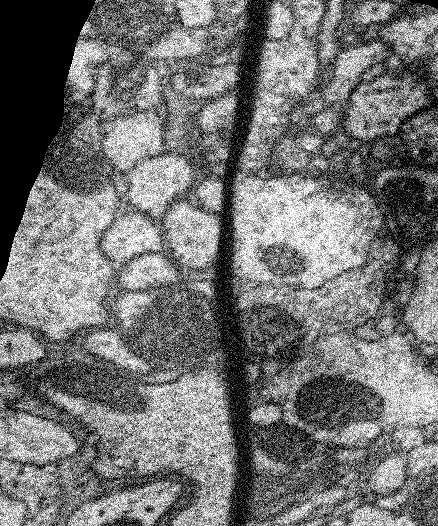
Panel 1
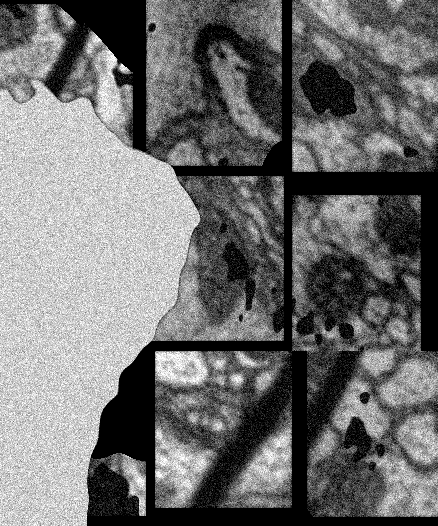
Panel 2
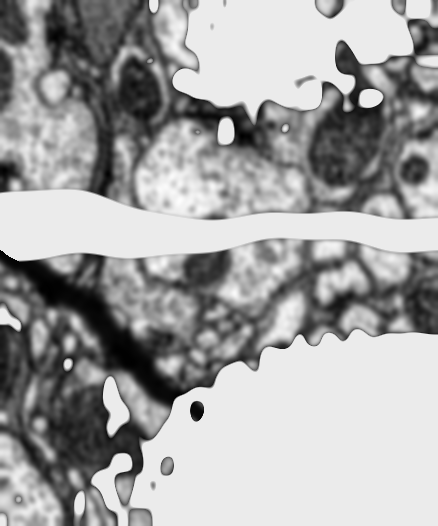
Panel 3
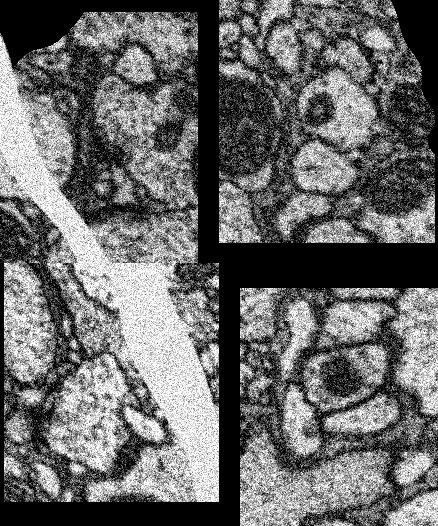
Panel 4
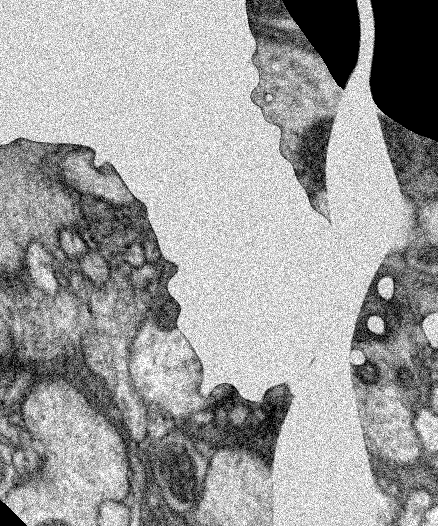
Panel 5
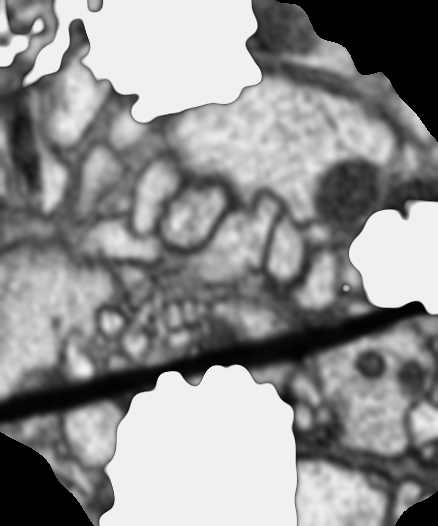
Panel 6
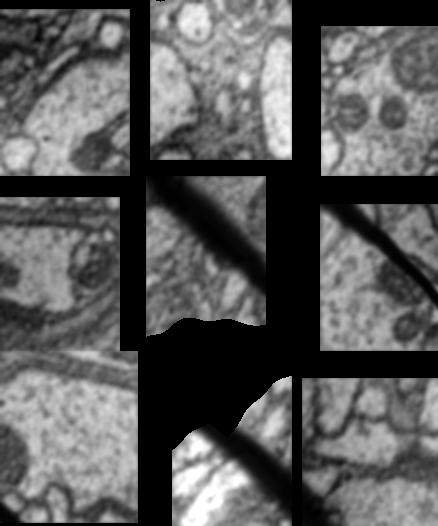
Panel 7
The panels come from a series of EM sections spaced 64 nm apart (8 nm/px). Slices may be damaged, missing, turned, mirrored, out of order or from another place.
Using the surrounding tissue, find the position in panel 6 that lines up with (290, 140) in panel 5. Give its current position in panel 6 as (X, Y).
(313, 184)

